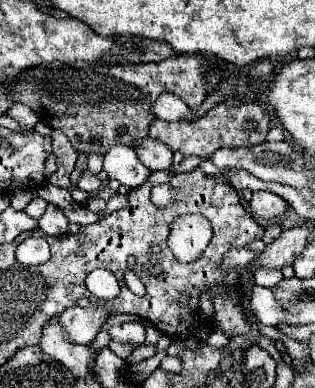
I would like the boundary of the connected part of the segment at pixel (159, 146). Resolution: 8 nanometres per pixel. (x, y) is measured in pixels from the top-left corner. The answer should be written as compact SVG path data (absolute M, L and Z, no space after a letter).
M145 138L137 148L135 148L139 160L151 170L169 170L173 166L173 152L169 150L169 146L165 146L163 142L157 142L153 138Z

